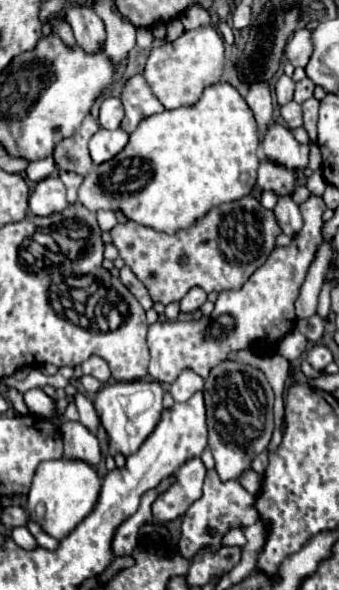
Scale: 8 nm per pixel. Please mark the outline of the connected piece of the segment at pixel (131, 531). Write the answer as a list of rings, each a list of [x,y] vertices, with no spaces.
[[[168,476],[164,478],[156,488],[148,490],[144,496],[142,496],[142,504],[138,508],[138,512],[134,516],[130,516],[126,522],[120,524],[120,528],[116,530],[116,536],[114,536],[114,542],[112,542],[112,548],[114,548],[114,554],[116,556],[128,556],[134,552],[134,548],[138,546],[138,532],[140,532],[140,526],[146,524],[146,522],[152,522],[152,512],[150,512],[150,506],[152,502],[164,492],[170,488],[170,484],[176,482],[176,476]]]

